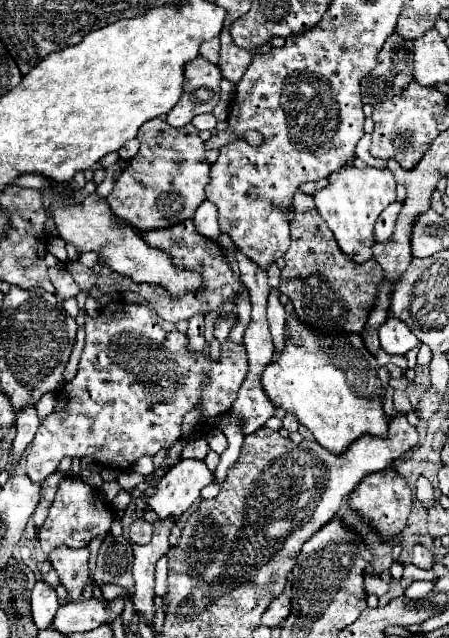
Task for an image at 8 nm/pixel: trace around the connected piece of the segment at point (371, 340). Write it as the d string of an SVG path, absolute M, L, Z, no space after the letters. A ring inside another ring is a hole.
M365 330L365 332L361 332L361 338L363 338L363 342L365 342L365 348L375 356L377 352L379 352L379 338L377 338L377 334L371 334L369 330Z

